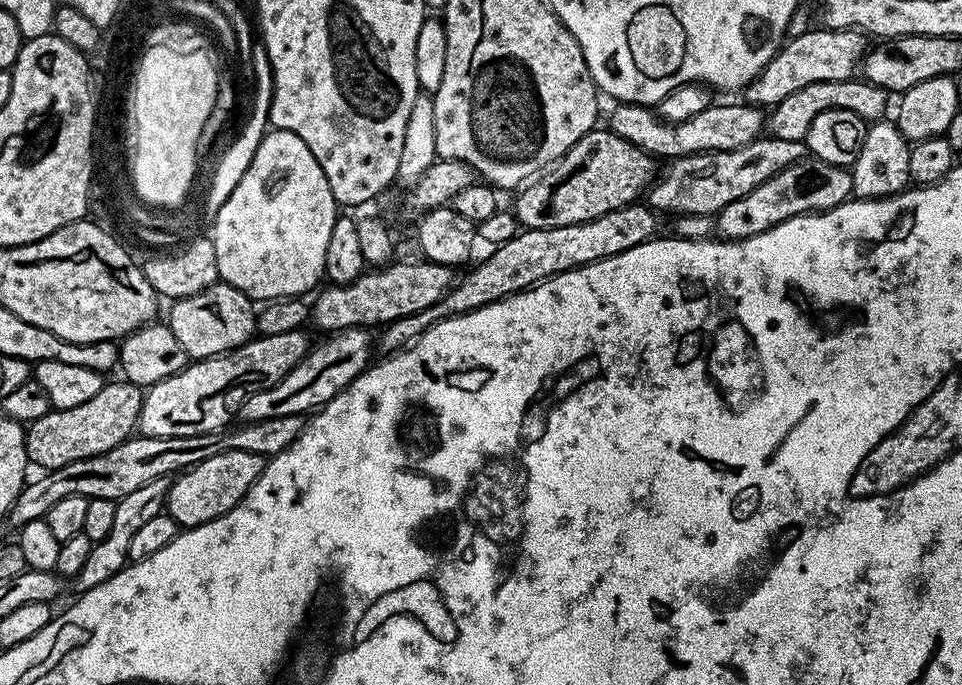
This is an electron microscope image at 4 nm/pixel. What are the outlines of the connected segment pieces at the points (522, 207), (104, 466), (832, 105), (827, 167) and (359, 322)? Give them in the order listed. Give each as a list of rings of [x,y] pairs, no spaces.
[[[597,126],[582,138],[578,138],[578,142],[574,142],[574,146],[570,146],[566,154],[555,164],[527,181],[515,193],[516,223],[524,228],[553,228],[574,226],[578,222],[590,222],[594,218],[602,218],[602,214],[610,214],[610,210],[618,210],[628,204],[637,203],[652,187],[658,175],[656,164],[657,161],[649,152],[644,152],[638,146],[626,142],[626,138],[614,134],[607,127]]]
[[[286,414],[282,418],[244,422],[239,425],[241,428],[230,429],[229,427],[221,432],[207,432],[207,434],[186,438],[133,435],[131,440],[114,446],[114,450],[106,450],[106,454],[94,454],[90,458],[70,462],[61,468],[45,471],[36,481],[33,479],[25,483],[18,498],[12,503],[6,523],[12,527],[12,530],[18,530],[26,522],[43,520],[47,517],[50,506],[57,504],[61,498],[85,496],[88,501],[98,498],[121,500],[126,498],[126,494],[138,490],[138,486],[146,486],[146,482],[154,482],[154,478],[179,474],[185,468],[190,468],[193,464],[201,464],[206,458],[226,450],[250,450],[250,454],[258,454],[265,458],[277,456],[298,438],[298,434],[302,434],[305,423],[303,415]]]
[[[853,78],[842,82],[810,82],[802,90],[790,94],[790,98],[782,98],[775,108],[766,116],[766,128],[769,133],[787,140],[804,140],[810,130],[810,122],[822,114],[822,110],[850,110],[858,114],[865,122],[885,119],[888,108],[889,93],[881,90],[876,84],[869,84],[863,78]]]
[[[805,158],[799,160],[796,164],[786,166],[774,178],[762,182],[750,194],[738,198],[738,202],[730,202],[721,212],[717,212],[714,217],[714,223],[721,237],[725,240],[745,240],[754,234],[762,234],[770,230],[776,224],[786,222],[795,216],[807,216],[810,212],[829,212],[831,208],[837,208],[840,204],[845,204],[852,196],[852,174],[848,168],[839,168],[833,164],[827,164],[815,158]]]
[[[415,259],[376,266],[354,278],[354,282],[328,286],[316,301],[311,301],[311,323],[316,323],[324,334],[335,334],[347,328],[368,328],[372,324],[387,326],[434,306],[452,289],[453,269],[432,260]]]

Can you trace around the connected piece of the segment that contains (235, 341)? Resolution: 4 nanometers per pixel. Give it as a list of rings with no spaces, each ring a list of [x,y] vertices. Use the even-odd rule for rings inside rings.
[[[217,282],[190,298],[182,298],[171,305],[166,317],[168,328],[178,338],[182,350],[192,360],[205,360],[234,350],[257,335],[257,309],[254,302],[242,290]]]

